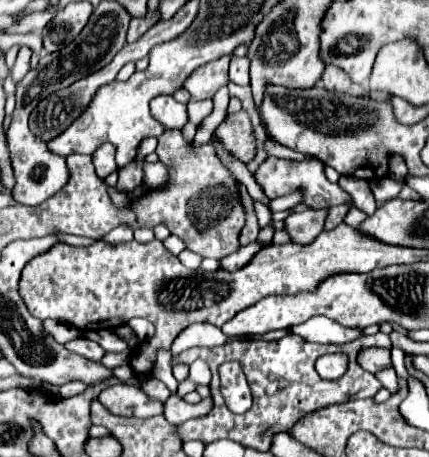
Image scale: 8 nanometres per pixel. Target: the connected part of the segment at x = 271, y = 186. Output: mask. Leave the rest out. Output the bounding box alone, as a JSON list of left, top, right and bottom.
[255,157,351,209]

